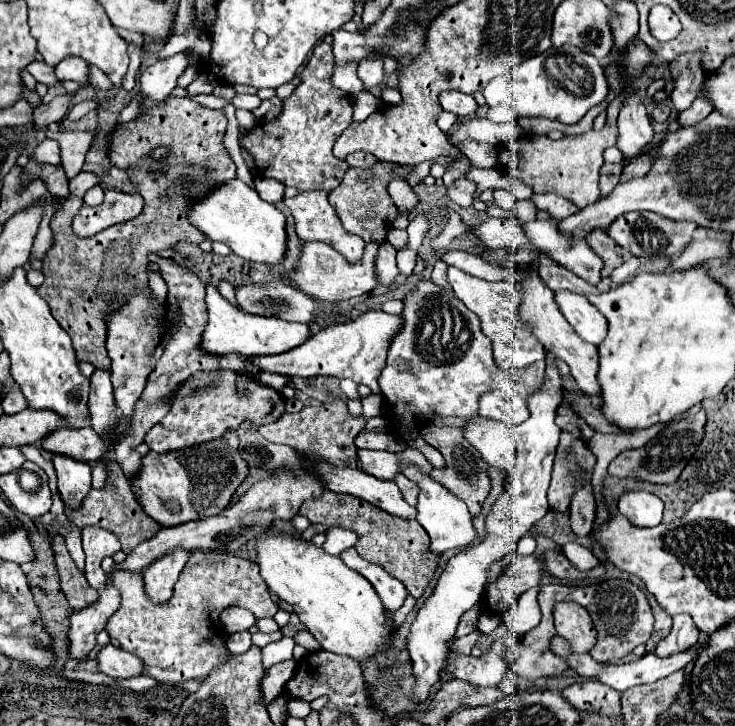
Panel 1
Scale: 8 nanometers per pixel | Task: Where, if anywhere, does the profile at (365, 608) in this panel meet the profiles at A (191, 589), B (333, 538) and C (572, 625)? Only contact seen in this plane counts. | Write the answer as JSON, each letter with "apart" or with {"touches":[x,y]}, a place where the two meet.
{"A":{"touches":[264,582]},"B":{"touches":[328,553]},"C":"apart"}

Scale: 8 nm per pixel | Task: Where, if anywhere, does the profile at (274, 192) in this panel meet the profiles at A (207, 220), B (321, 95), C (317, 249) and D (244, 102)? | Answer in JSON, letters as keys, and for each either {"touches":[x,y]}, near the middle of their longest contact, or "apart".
{"A":{"touches":[261,197]},"B":{"touches":[272,178]},"C":"apart","D":"apart"}

